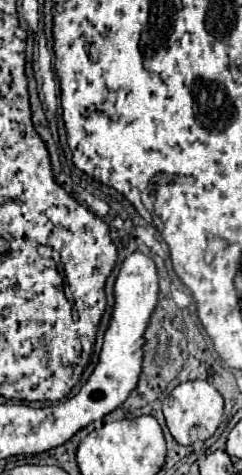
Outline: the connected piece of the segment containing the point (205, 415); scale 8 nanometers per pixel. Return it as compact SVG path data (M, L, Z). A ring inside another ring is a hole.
M187 381L177 385L163 401L163 415L173 439L181 445L193 445L195 441L209 439L221 419L223 419L223 397L221 393L209 385L207 381Z

